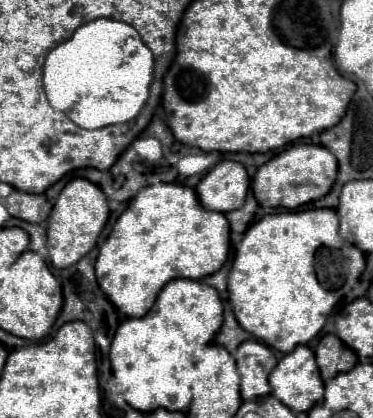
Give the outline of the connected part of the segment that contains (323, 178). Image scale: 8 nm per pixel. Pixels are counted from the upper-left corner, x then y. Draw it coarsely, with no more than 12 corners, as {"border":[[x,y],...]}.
{"border":[[295,144],[263,164],[263,206],[297,209],[325,196],[337,158]]}

